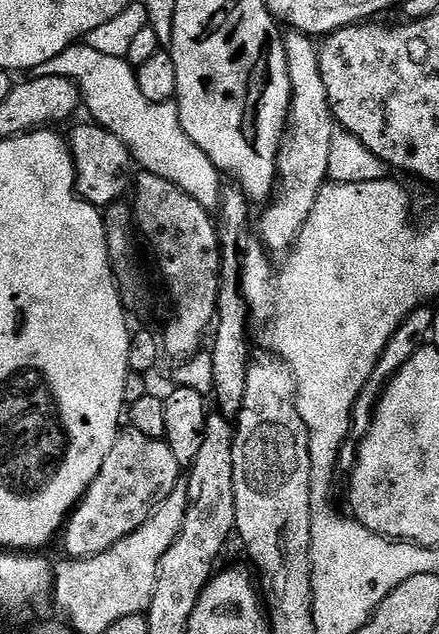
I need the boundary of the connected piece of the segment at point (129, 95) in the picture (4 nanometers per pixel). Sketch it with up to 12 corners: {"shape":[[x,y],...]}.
{"shape":[[70,45],[36,70],[70,79],[89,120],[147,173],[217,210],[223,174],[174,101],[148,103],[125,57]]}

